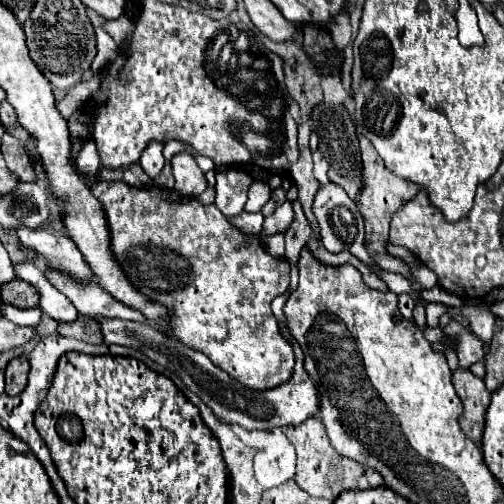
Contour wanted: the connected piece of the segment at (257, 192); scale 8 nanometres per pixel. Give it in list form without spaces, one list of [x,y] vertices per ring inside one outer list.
[[[254,182],[250,186],[250,192],[248,192],[248,202],[244,206],[244,212],[260,212],[260,208],[270,200],[270,194],[272,194],[272,188],[264,182]]]

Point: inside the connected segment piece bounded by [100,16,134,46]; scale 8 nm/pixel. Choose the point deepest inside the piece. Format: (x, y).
(120, 29)

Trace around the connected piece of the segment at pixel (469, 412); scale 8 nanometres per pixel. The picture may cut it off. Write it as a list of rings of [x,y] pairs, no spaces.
[[[456,368],[452,382],[456,394],[464,404],[464,412],[460,416],[460,428],[474,444],[480,444],[484,430],[484,414],[490,404],[490,392],[486,390],[484,380],[474,376],[470,370]]]

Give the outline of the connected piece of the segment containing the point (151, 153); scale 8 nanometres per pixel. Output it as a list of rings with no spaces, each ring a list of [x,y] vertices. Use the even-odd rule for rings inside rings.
[[[152,142],[152,144],[148,144],[148,148],[140,156],[140,166],[150,178],[156,178],[166,164],[164,154],[160,152],[160,146],[162,146],[160,142]]]

